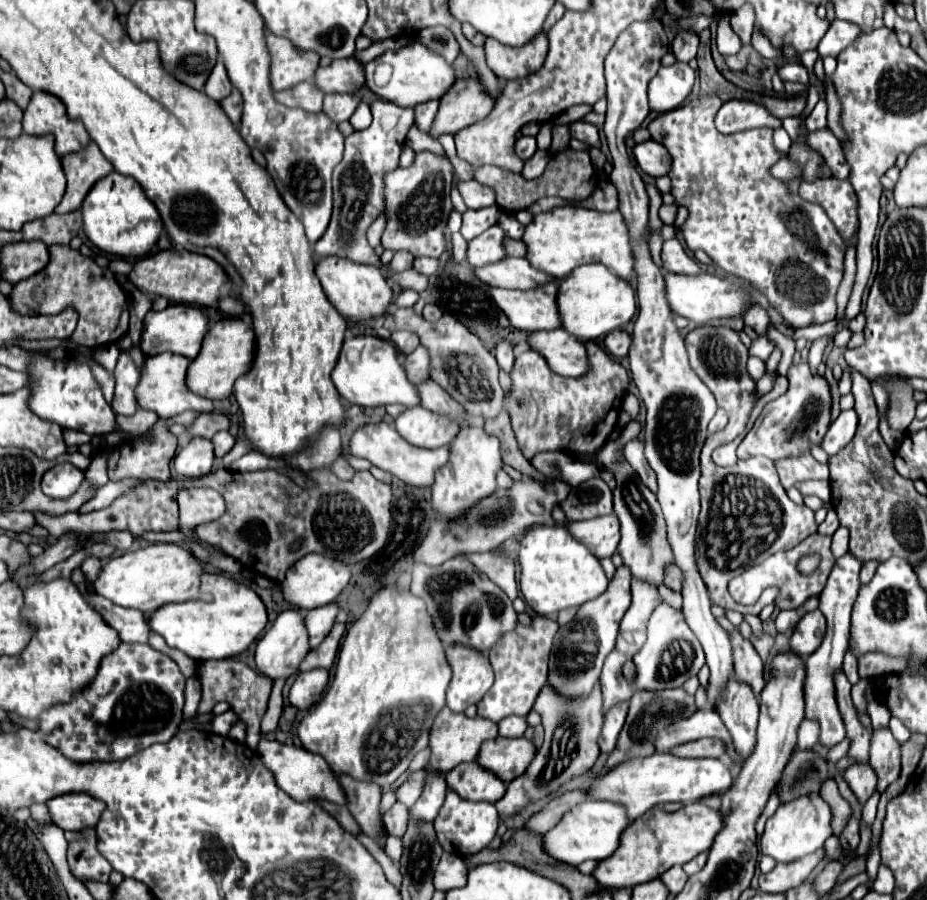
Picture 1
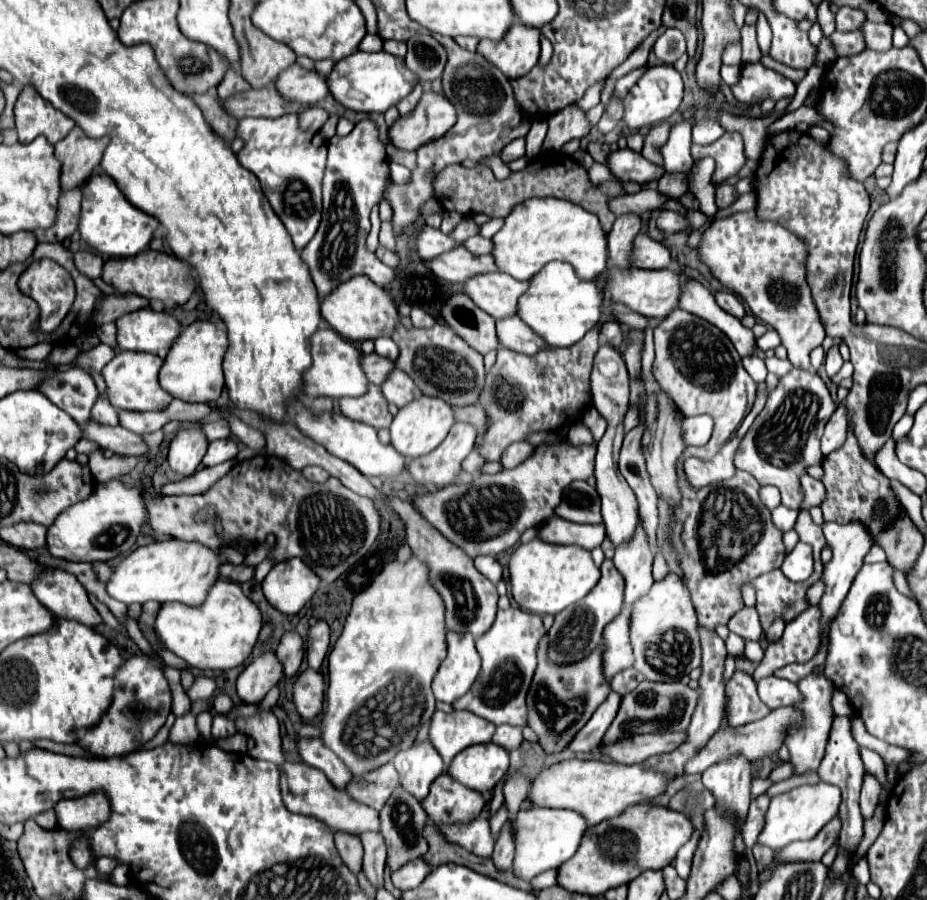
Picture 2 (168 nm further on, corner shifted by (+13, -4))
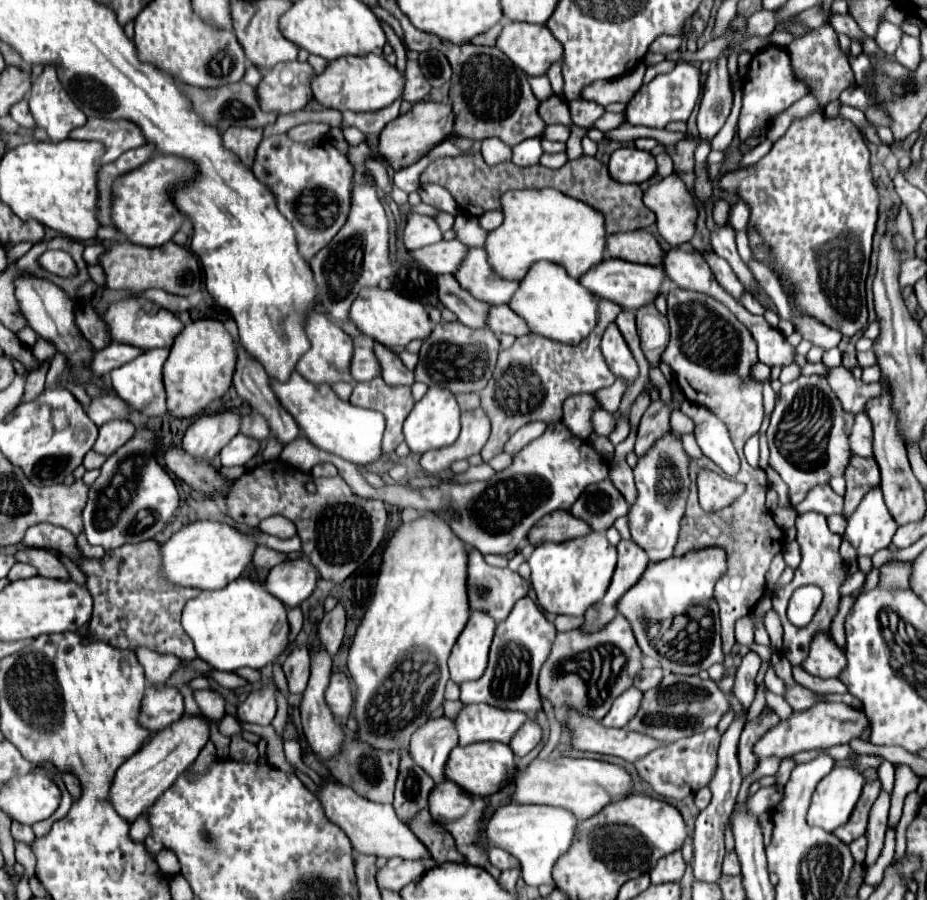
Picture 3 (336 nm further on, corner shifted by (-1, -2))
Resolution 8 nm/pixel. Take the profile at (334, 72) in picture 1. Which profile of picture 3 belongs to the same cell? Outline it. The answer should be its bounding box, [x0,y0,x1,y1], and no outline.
[258,62,314,114]

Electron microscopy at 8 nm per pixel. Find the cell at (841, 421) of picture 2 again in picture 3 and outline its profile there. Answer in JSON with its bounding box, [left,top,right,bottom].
[850,414,872,458]

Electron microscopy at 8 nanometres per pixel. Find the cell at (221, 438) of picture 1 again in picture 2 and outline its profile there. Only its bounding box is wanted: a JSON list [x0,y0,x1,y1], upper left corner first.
[202,438,238,466]

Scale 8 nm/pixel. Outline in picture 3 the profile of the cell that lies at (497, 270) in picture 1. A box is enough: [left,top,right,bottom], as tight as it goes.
[408,240,466,274]

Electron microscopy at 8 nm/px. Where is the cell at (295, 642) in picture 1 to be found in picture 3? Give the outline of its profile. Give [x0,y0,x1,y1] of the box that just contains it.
[236,686,276,726]

